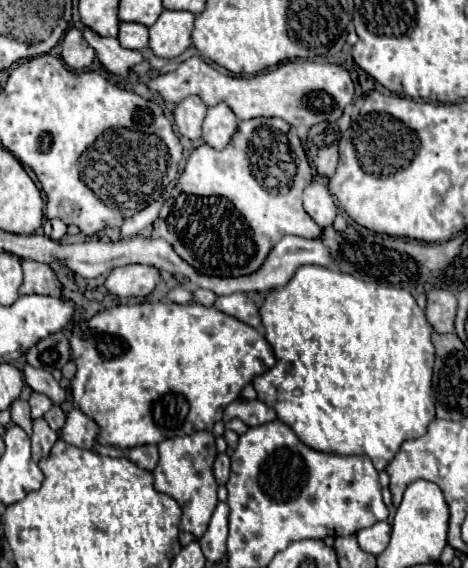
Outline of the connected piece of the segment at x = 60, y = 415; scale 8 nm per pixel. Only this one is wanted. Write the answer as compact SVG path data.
M54 404L54 406L44 414L44 420L50 424L50 428L52 428L54 432L60 432L60 428L62 428L64 422L66 422L66 414L62 412L60 406Z

